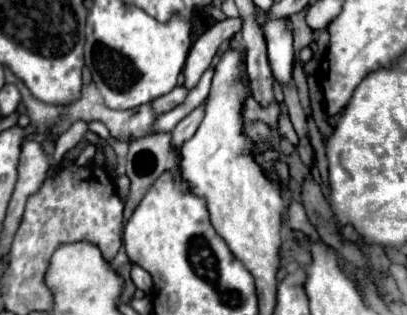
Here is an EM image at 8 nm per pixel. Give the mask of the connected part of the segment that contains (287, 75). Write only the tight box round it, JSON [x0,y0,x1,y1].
[263,20,293,84]

